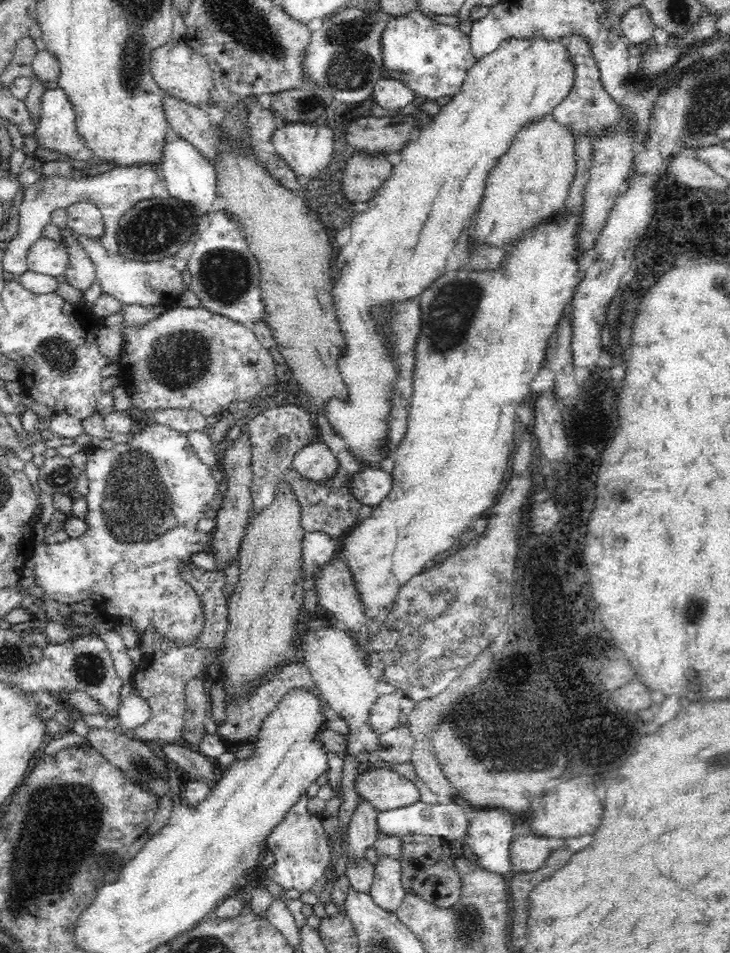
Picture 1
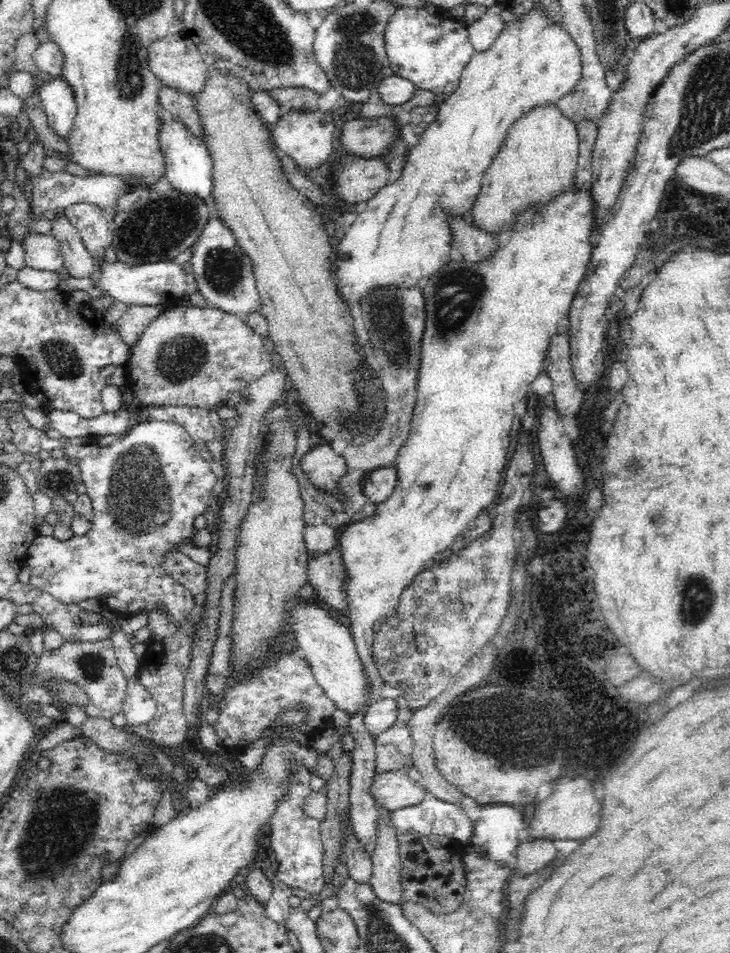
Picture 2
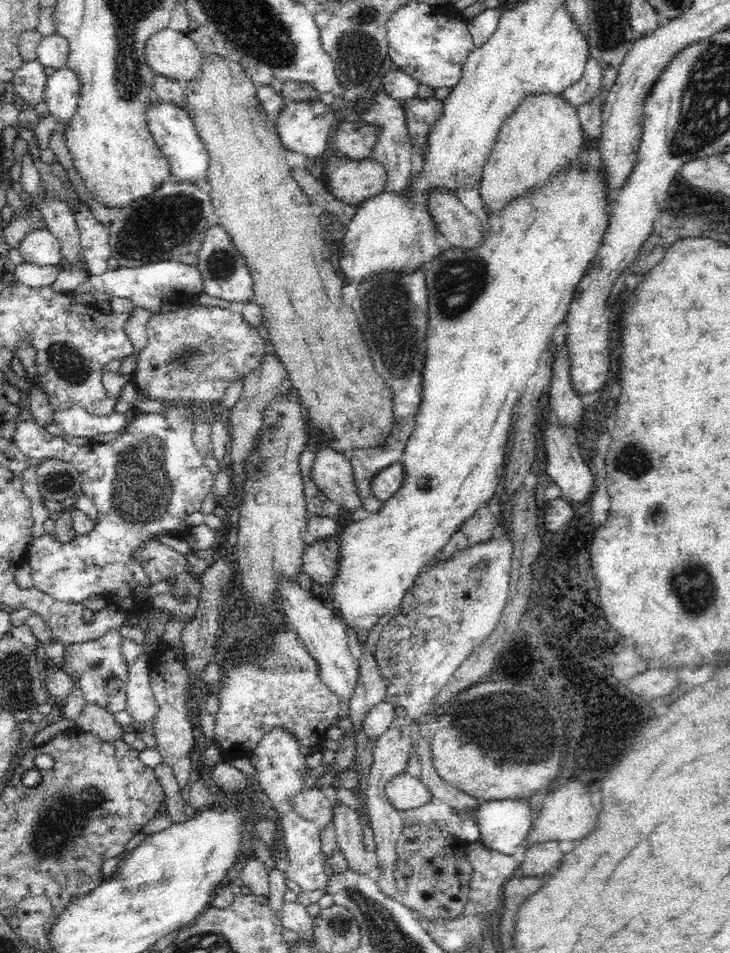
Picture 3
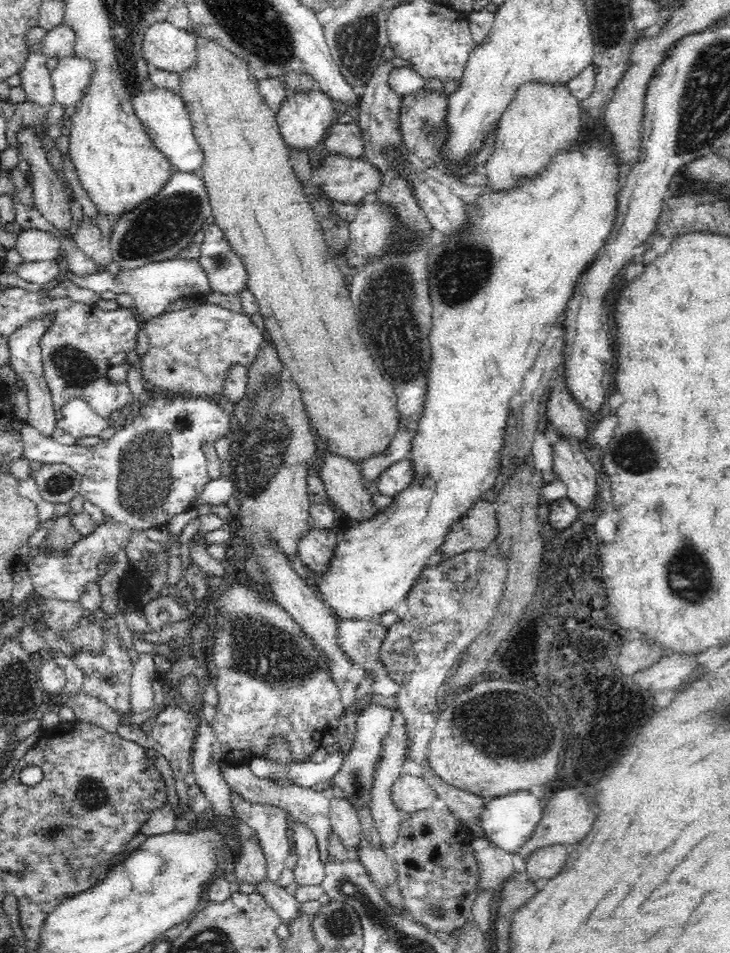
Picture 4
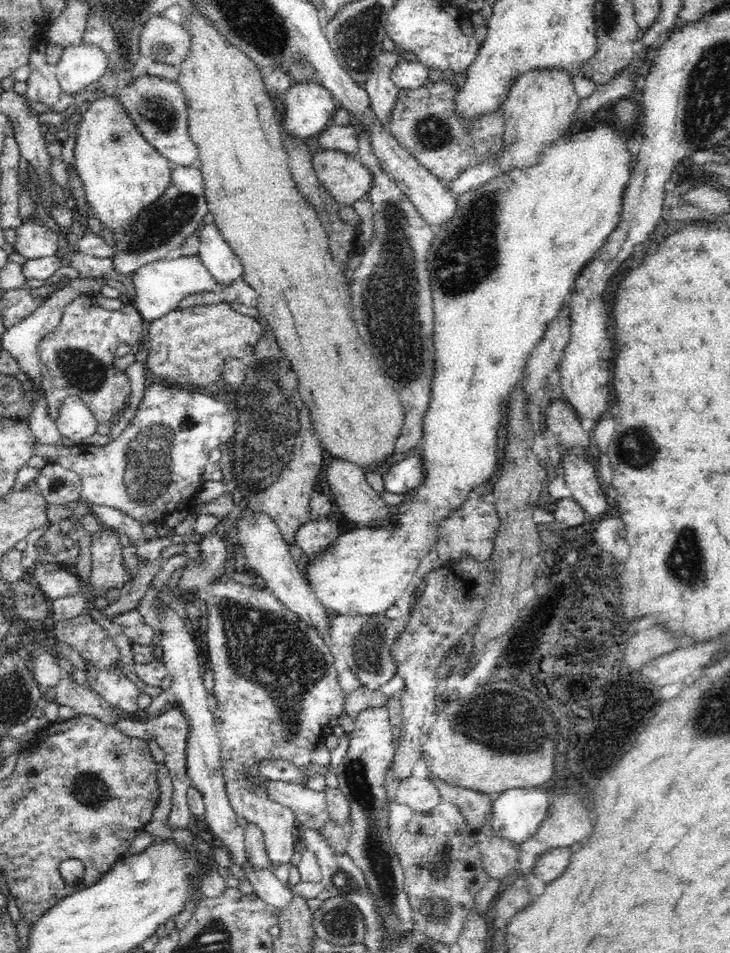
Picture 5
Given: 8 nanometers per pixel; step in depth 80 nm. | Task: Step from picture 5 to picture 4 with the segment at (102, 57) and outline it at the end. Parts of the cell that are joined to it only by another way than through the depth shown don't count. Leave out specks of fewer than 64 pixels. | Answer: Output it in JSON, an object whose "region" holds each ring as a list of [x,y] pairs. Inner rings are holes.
{"region":[[[76,52],[58,59],[58,66],[52,70],[54,102],[64,108],[76,106],[97,72],[96,59],[79,56]]]}

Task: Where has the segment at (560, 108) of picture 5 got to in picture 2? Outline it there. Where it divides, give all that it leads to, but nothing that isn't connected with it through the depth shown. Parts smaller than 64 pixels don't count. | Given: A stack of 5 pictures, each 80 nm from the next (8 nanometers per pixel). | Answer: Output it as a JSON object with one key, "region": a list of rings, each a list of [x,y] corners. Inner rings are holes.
{"region":[[[538,103],[524,111],[508,128],[503,136],[502,146],[499,146],[494,158],[486,167],[482,184],[479,188],[470,215],[476,225],[490,231],[492,236],[502,228],[513,223],[515,214],[524,207],[531,207],[542,201],[549,201],[554,195],[567,189],[574,180],[579,158],[580,137],[577,124],[570,115],[566,115],[558,103]]]}

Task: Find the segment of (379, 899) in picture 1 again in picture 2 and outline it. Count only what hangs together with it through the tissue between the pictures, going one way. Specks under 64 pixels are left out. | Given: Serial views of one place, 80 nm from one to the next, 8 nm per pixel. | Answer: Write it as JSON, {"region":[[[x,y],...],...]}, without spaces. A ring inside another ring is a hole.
{"region":[[[373,797],[376,819],[376,847],[371,853],[373,871],[369,878],[378,898],[386,902],[401,902],[403,888],[401,885],[401,856],[397,827],[392,819],[392,811],[384,807],[376,797]]]}

